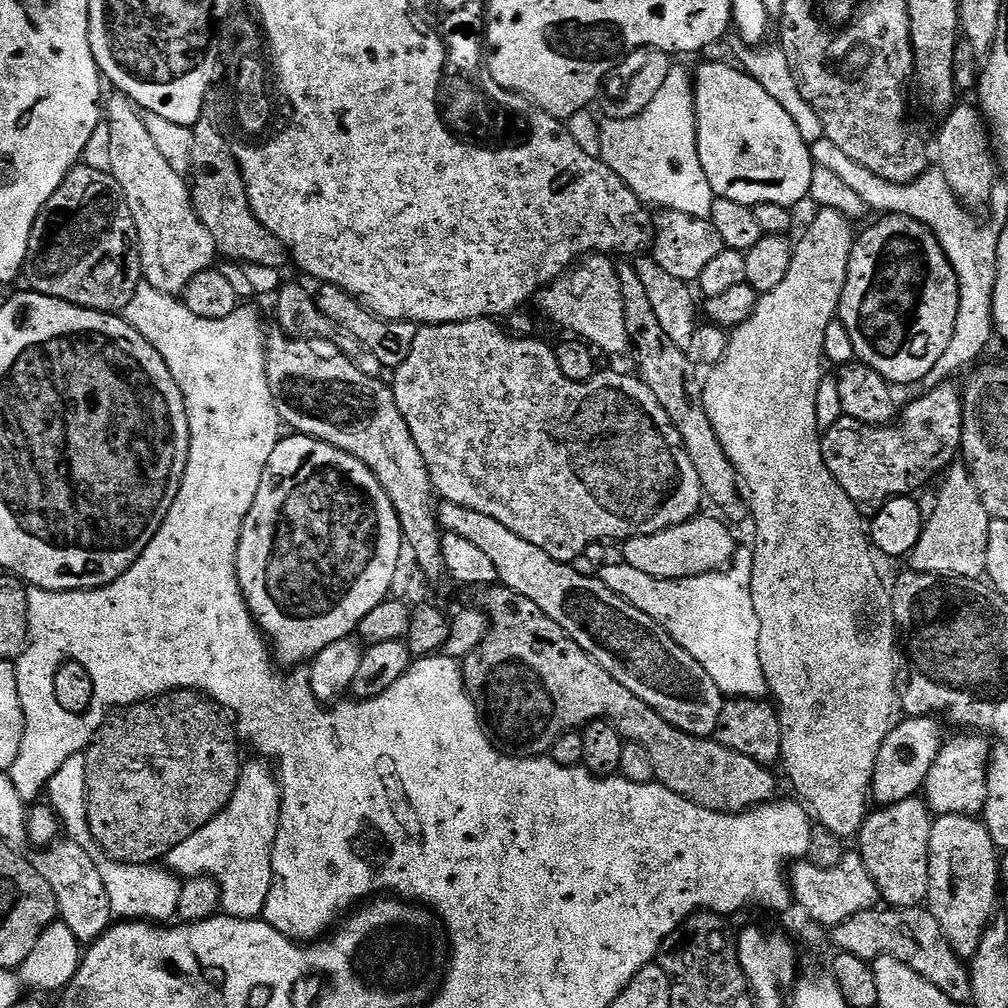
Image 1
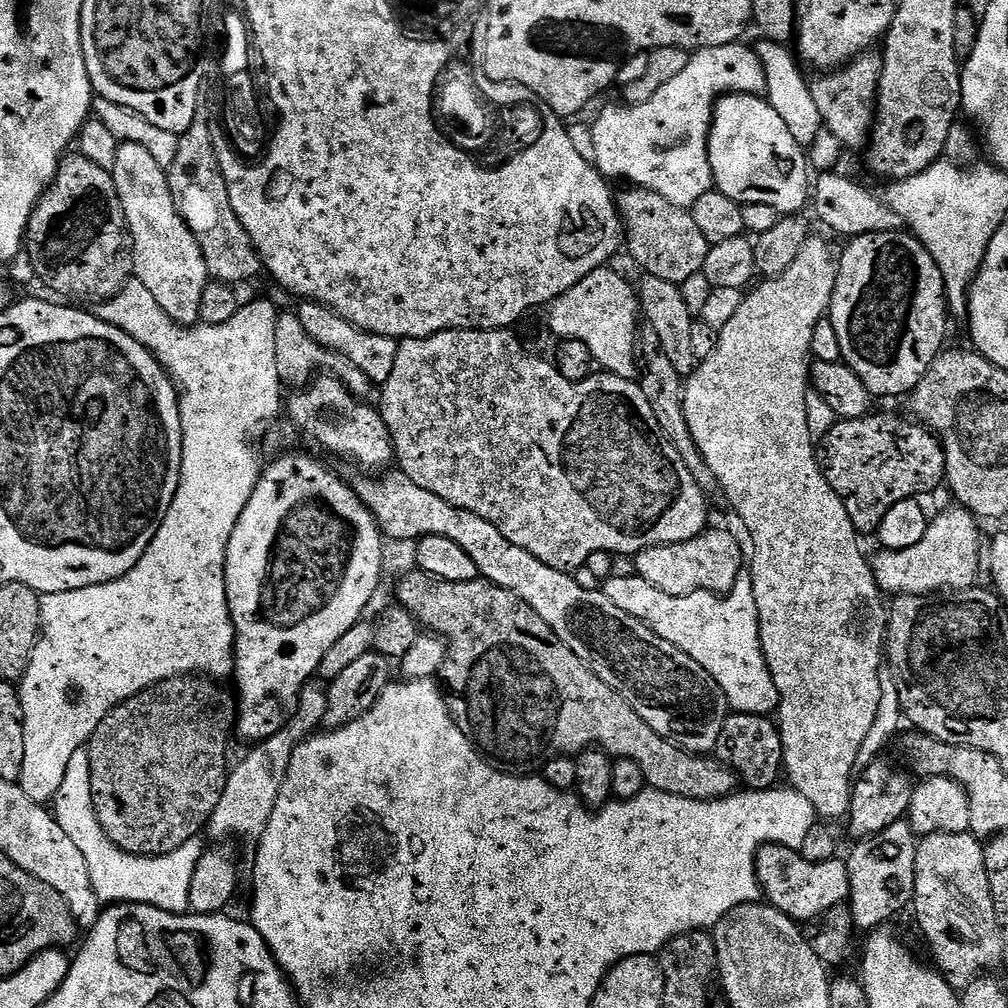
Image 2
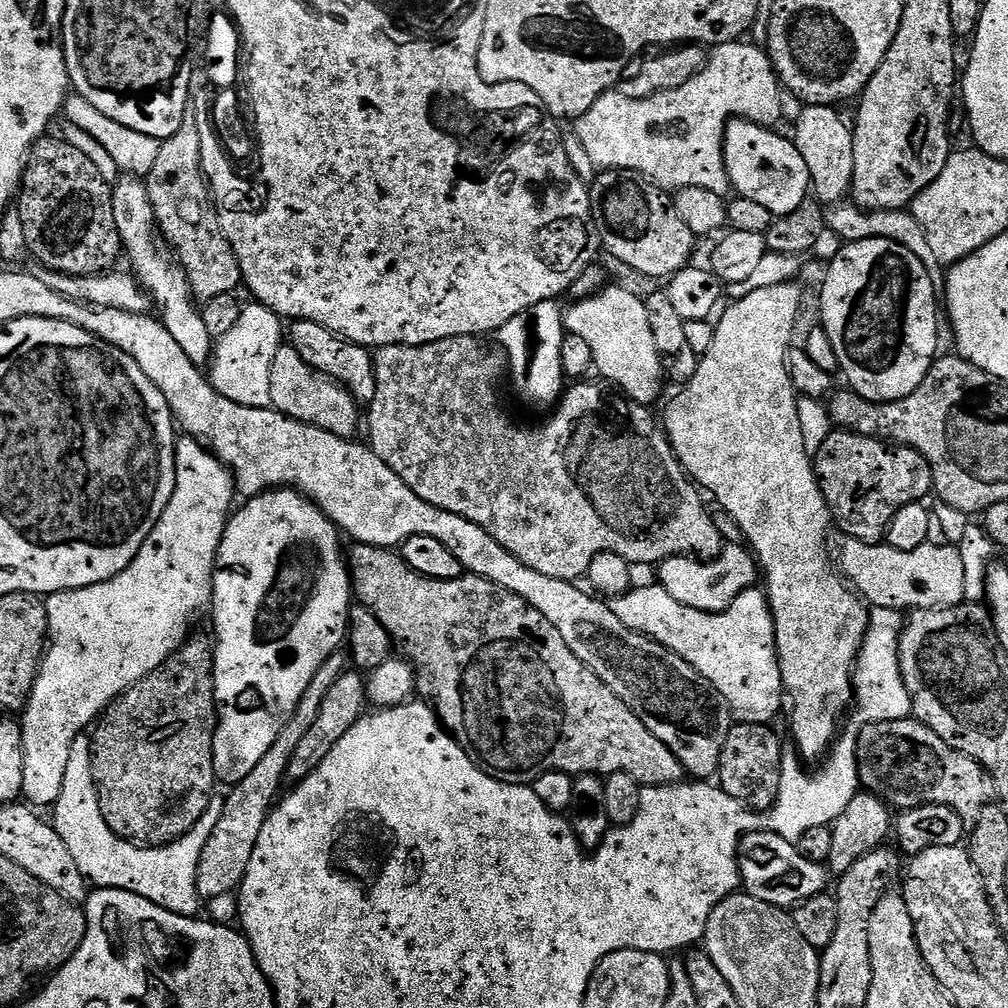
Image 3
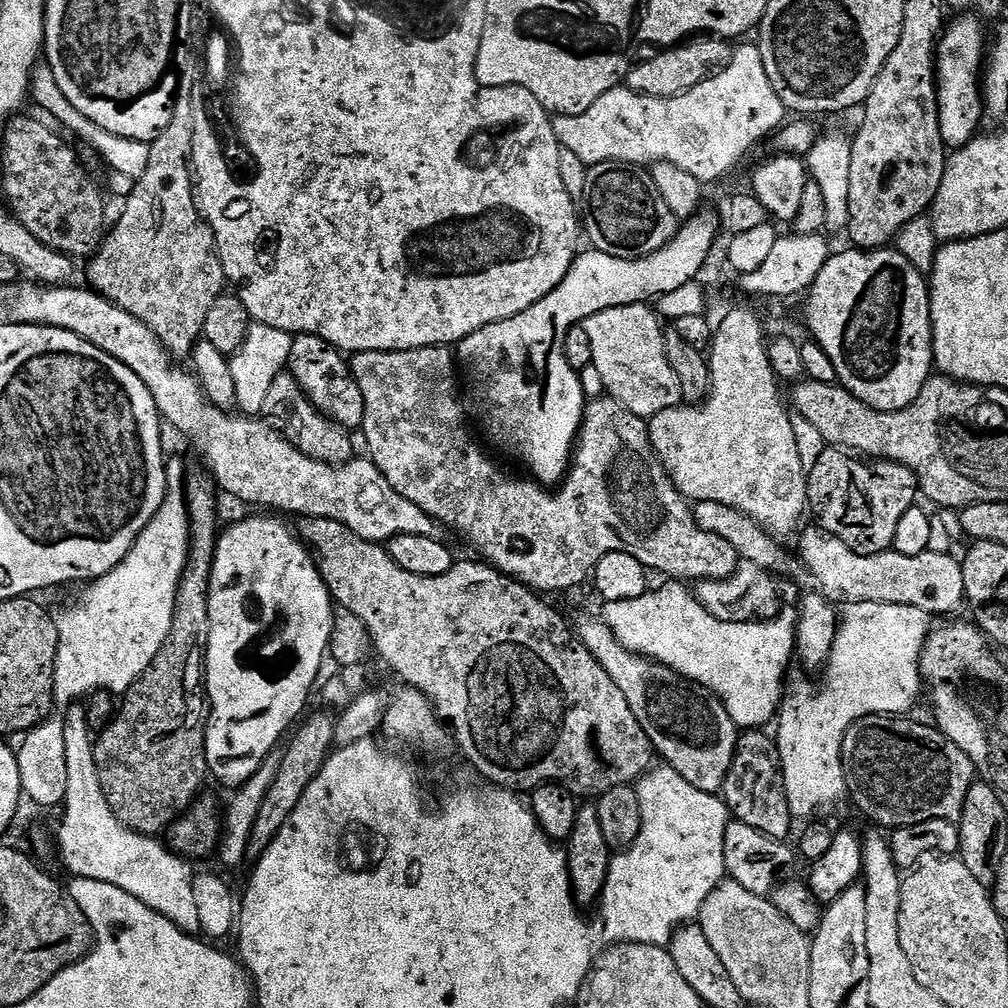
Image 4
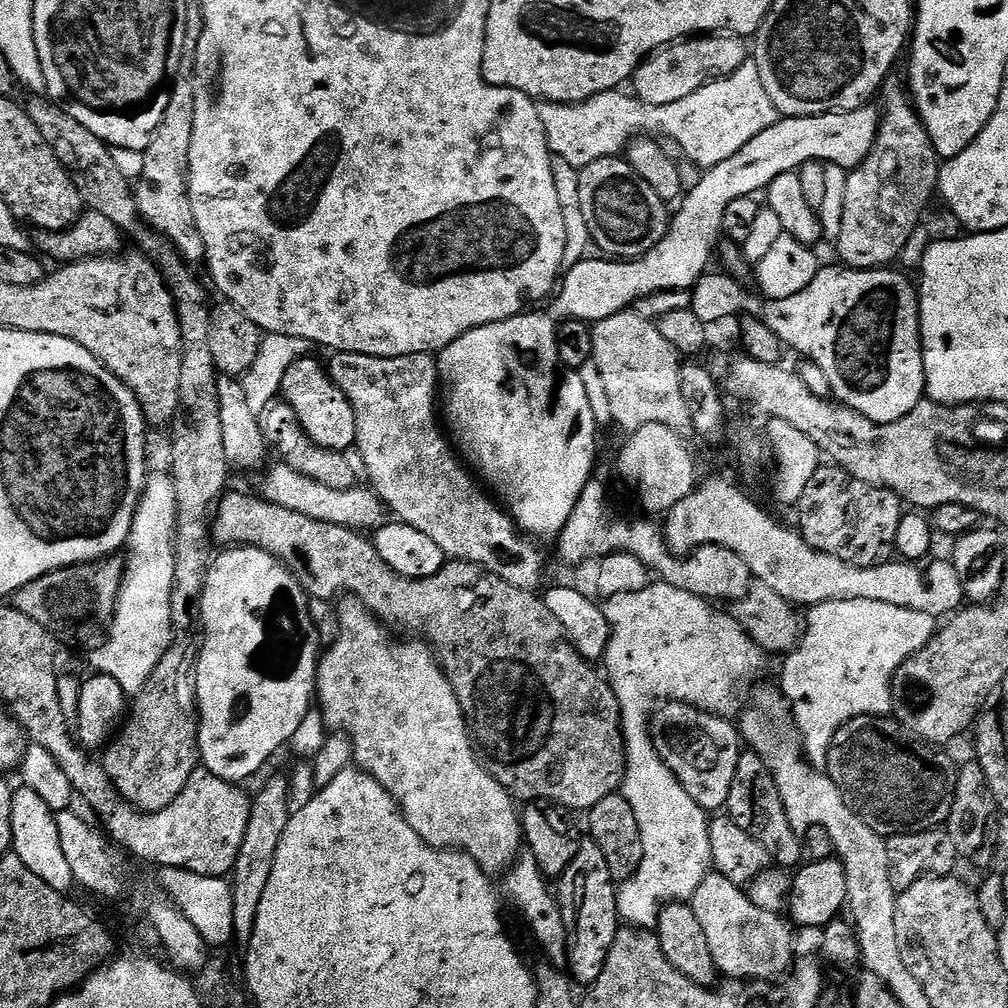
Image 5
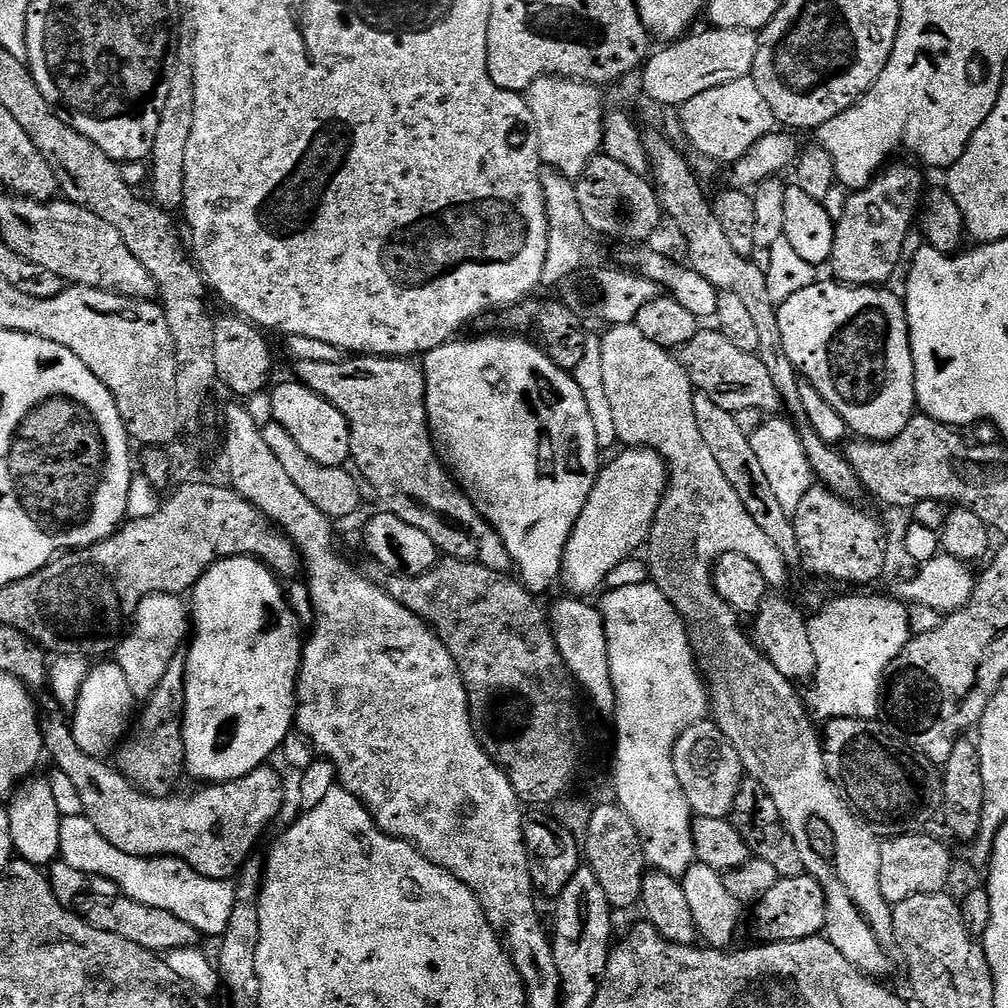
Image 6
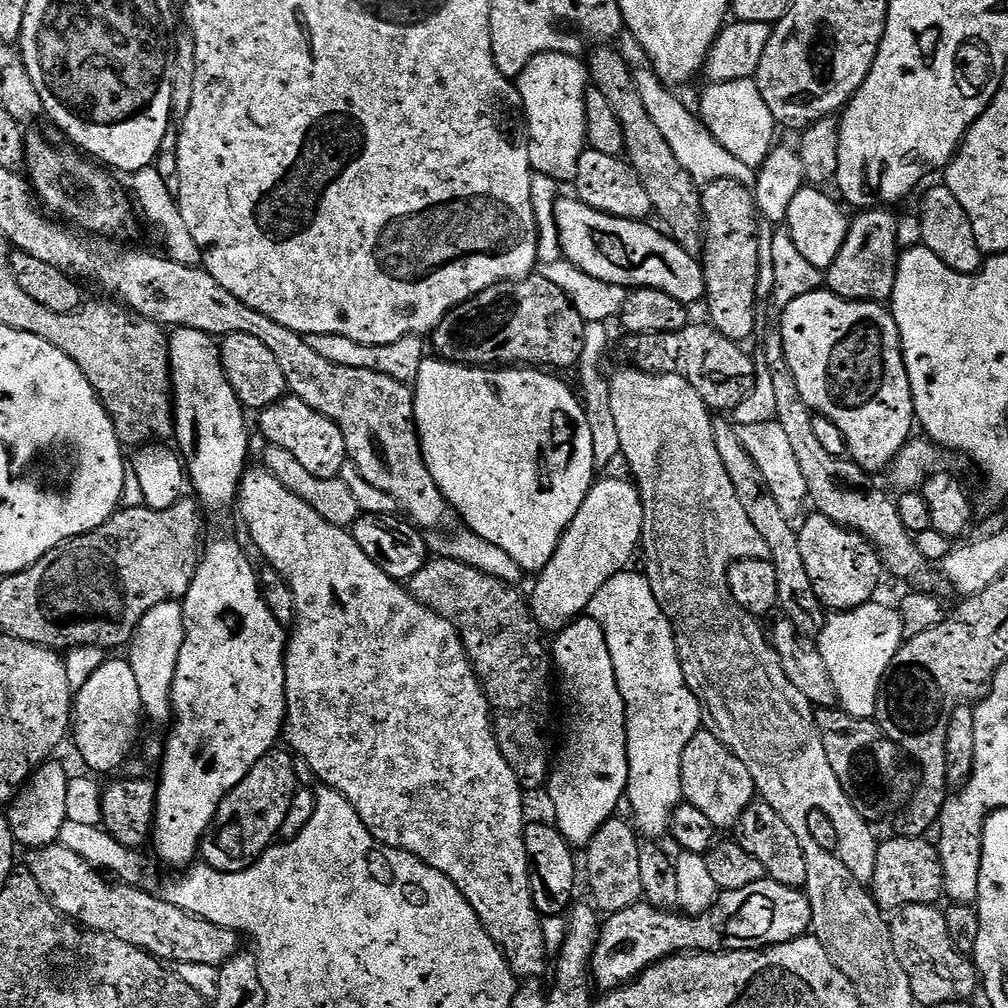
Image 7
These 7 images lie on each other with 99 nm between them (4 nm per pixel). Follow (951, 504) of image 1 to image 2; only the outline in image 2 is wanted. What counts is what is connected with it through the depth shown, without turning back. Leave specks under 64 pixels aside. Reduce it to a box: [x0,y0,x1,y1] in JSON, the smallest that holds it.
[870,506,982,597]

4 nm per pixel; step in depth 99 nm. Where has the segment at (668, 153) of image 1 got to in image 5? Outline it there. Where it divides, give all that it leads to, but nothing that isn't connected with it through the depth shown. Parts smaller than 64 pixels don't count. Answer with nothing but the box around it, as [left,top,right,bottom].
[540,62,778,170]

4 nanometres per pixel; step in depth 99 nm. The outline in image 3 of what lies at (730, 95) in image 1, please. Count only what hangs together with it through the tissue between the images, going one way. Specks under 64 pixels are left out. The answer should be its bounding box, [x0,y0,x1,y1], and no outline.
[724,118,812,217]

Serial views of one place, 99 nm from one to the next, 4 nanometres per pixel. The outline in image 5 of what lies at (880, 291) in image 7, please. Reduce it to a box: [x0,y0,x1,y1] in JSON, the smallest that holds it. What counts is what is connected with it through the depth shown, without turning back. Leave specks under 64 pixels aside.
[834,78,942,268]

